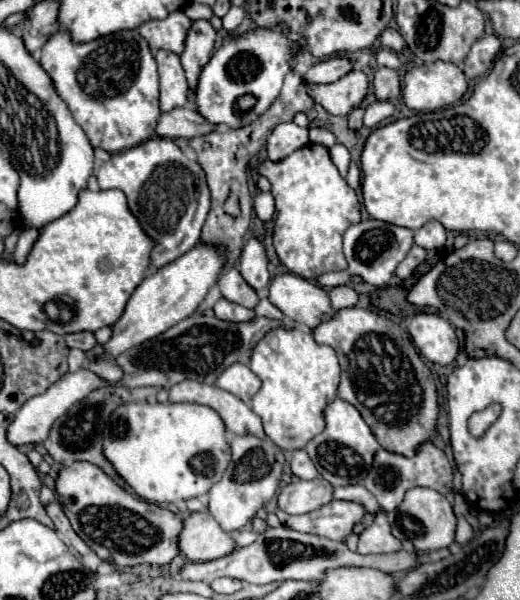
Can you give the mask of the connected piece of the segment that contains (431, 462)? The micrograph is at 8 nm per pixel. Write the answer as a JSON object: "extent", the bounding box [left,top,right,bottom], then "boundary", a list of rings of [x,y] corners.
{"extent":[362,440,452,512],"boundary":[[[426,440],[422,442],[418,448],[416,448],[416,454],[412,458],[408,456],[402,456],[402,454],[396,454],[396,452],[388,452],[384,448],[380,448],[376,452],[376,458],[374,458],[374,464],[368,472],[368,476],[364,478],[362,482],[378,500],[380,508],[384,512],[390,512],[394,510],[402,500],[404,500],[404,494],[406,490],[414,488],[414,486],[426,486],[426,488],[432,488],[440,494],[448,494],[452,492],[452,464],[450,460],[446,458],[444,450],[440,450],[434,442]]]}

